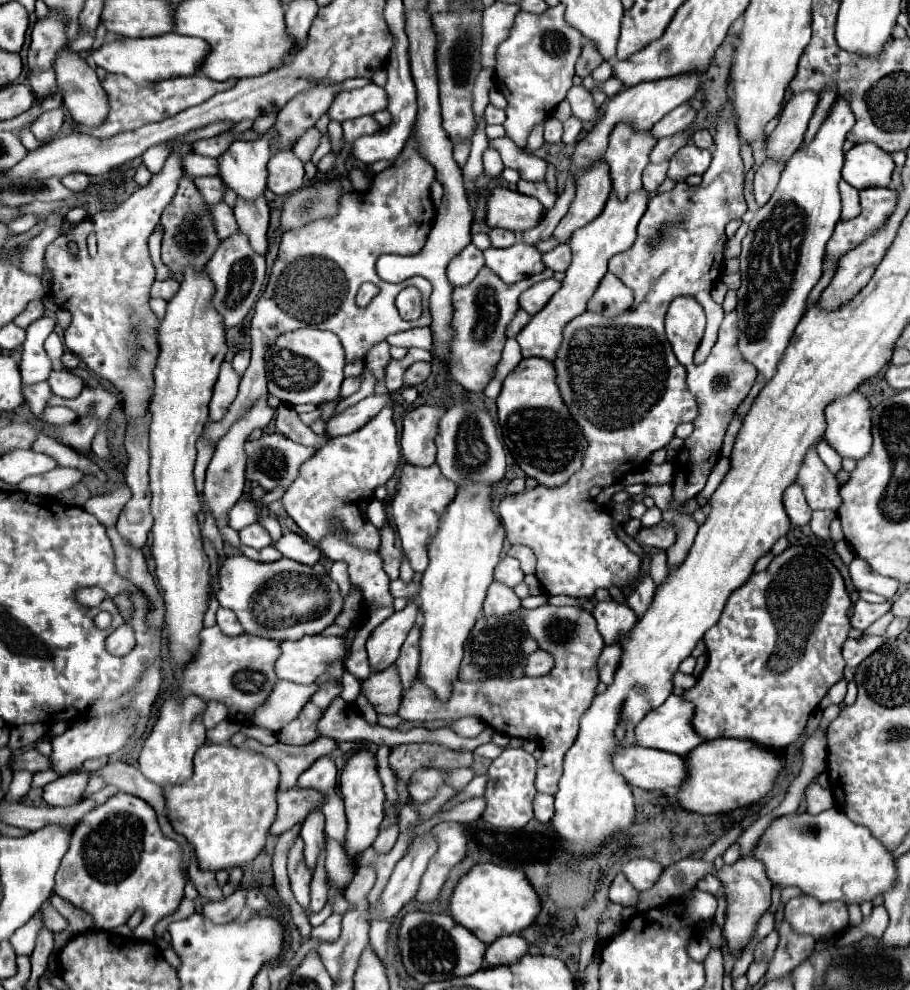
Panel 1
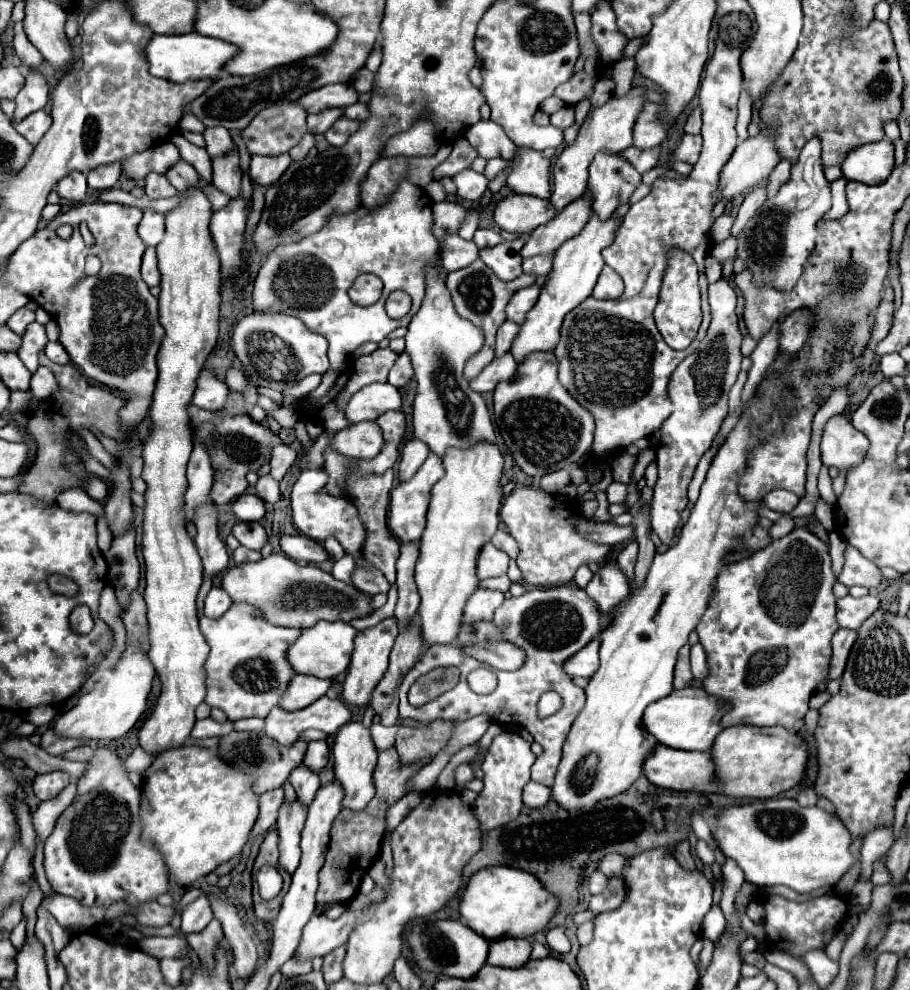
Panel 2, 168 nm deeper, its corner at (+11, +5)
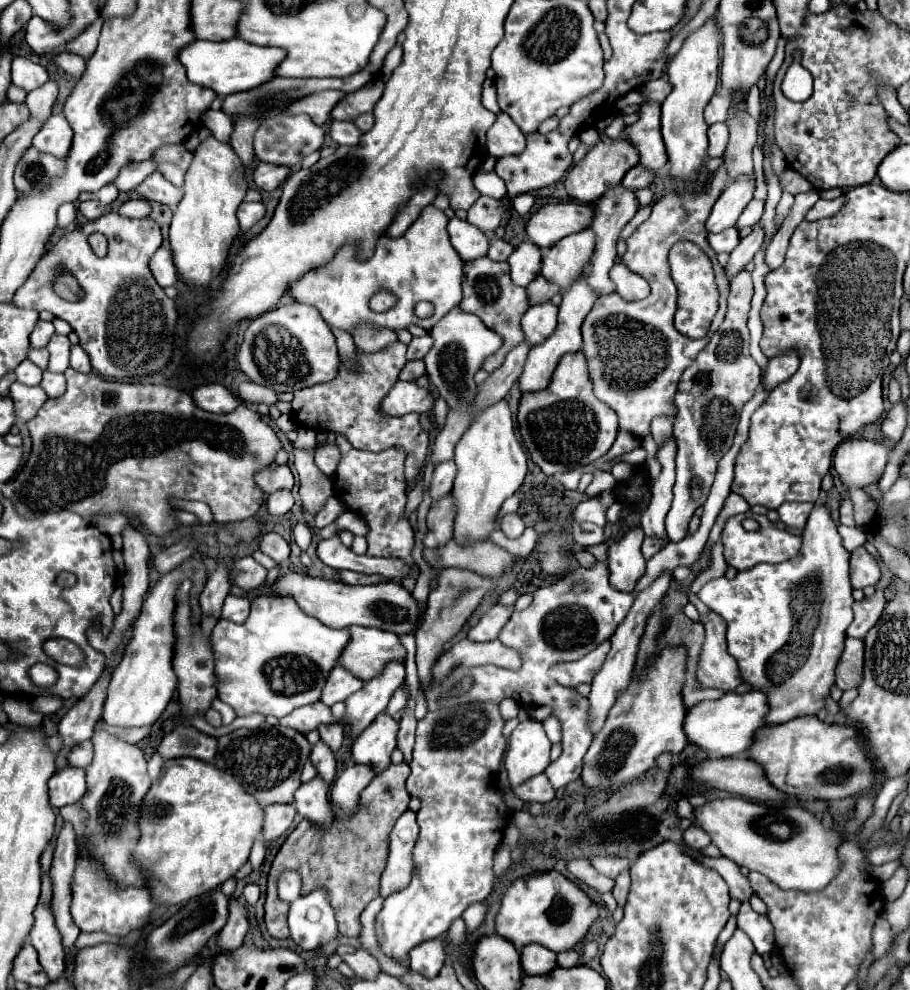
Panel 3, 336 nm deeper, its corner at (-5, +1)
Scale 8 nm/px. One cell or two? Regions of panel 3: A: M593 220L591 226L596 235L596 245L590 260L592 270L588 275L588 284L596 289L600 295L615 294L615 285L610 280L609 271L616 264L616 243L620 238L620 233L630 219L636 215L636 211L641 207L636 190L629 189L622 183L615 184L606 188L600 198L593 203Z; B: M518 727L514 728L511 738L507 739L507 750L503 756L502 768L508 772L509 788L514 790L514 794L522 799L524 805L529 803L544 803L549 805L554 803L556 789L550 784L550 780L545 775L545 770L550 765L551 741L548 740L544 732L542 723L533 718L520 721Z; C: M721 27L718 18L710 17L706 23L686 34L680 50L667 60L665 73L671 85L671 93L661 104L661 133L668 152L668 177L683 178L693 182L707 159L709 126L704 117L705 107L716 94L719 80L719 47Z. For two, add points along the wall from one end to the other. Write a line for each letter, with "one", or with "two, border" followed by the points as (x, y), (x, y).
A: one
B: two, border (544, 773), (535, 774), (514, 790)
C: one

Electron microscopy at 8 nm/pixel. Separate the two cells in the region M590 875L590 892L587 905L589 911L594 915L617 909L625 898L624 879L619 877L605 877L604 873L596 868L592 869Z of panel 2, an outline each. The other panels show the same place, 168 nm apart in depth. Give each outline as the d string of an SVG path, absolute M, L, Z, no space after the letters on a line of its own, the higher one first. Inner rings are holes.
M596 868L592 869L593 873L590 875L590 892L588 895L594 896L598 893L603 893L603 889L607 888L609 877L605 877L604 873L598 871Z
M609 878L607 888L603 889L603 893L588 897L590 905L587 905L587 908L594 915L612 911L624 902L625 895L624 879Z

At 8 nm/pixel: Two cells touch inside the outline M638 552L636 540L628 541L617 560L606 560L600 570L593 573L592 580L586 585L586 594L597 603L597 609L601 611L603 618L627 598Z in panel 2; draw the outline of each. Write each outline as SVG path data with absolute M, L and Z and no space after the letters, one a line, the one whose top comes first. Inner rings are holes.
M635 539L628 541L628 544L625 544L624 549L620 551L620 554L617 556L617 564L622 569L622 572L625 573L625 576L628 576L629 582L632 582L634 577L634 566L636 566L636 561L638 557L639 546Z
M611 558L602 564L597 573L593 573L592 580L585 588L586 594L597 603L603 618L627 598L629 591L628 576L622 572L617 560Z

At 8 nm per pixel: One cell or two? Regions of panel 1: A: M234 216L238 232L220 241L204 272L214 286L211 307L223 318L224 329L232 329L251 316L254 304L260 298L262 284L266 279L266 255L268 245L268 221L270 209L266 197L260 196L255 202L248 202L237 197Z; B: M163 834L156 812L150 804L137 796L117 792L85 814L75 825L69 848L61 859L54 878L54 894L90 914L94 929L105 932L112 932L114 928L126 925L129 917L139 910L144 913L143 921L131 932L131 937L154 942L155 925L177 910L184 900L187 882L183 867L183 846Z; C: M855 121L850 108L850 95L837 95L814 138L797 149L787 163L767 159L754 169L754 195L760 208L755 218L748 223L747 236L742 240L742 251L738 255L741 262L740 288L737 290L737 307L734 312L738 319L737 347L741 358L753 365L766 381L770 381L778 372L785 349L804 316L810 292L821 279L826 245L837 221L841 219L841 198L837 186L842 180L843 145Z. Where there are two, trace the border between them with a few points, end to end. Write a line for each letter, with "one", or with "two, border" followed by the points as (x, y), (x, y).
A: two, border (238, 231), (248, 240), (249, 245), (263, 257)
B: one
C: two, border (786, 163), (772, 194), (760, 207)

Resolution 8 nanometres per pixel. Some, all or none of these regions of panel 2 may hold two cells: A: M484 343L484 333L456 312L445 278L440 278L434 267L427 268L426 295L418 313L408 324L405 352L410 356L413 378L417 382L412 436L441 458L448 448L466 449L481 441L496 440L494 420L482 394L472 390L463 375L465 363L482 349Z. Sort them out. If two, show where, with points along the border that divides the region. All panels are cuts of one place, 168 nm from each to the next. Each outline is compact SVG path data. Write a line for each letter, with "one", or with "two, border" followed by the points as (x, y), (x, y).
A: one

